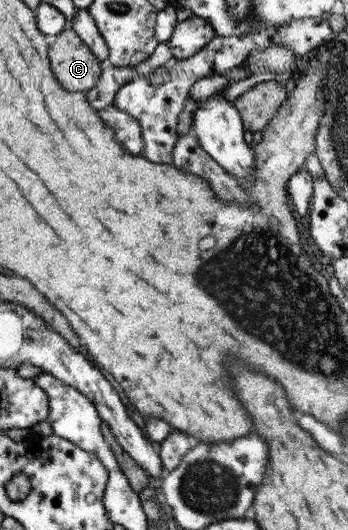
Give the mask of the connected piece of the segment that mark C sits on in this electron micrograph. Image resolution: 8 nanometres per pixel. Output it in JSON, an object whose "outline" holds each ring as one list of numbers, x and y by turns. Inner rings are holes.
{"outline":[[72,28,50,40,48,54,52,70,65,90,86,92,97,84,102,62]]}

